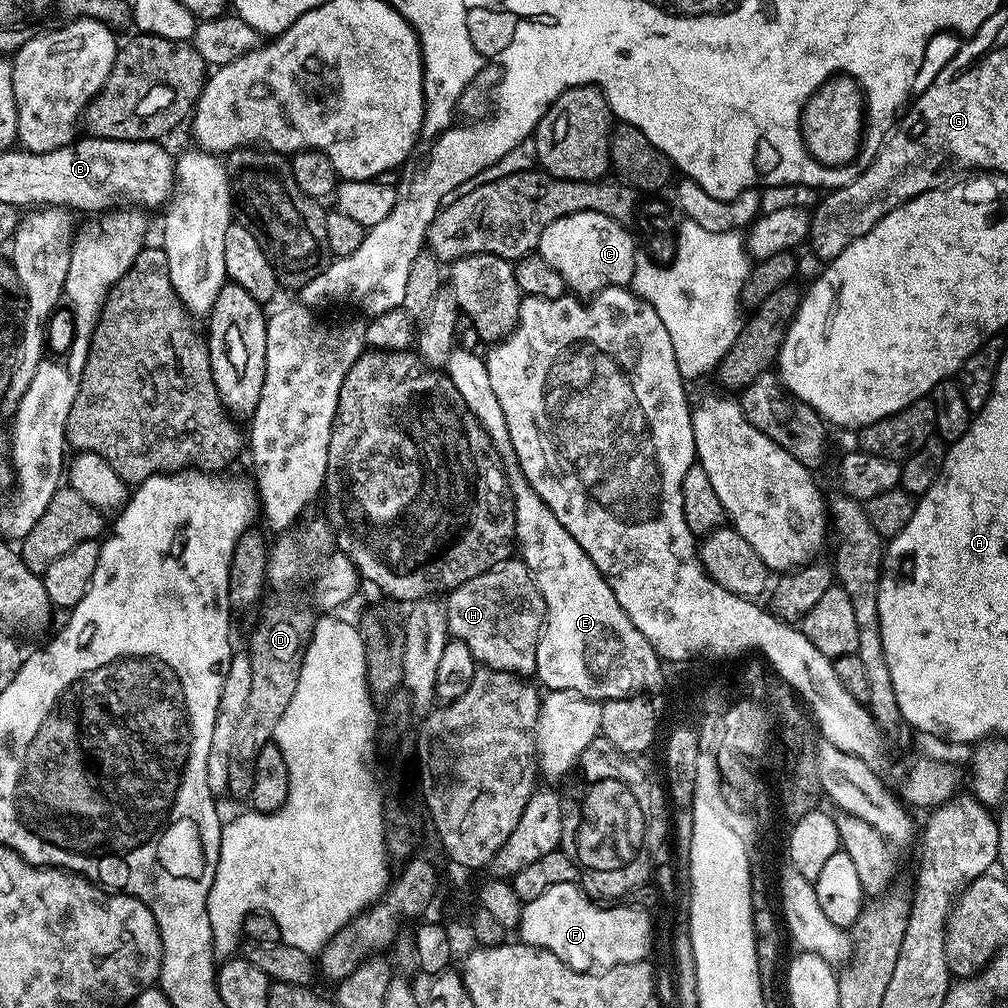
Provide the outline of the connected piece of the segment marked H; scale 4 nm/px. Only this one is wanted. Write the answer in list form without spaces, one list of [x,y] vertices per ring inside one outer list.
[[[509,558],[498,567],[470,578],[446,596],[448,631],[470,646],[477,665],[531,677],[536,670],[538,638],[544,631],[544,599],[524,561]]]

